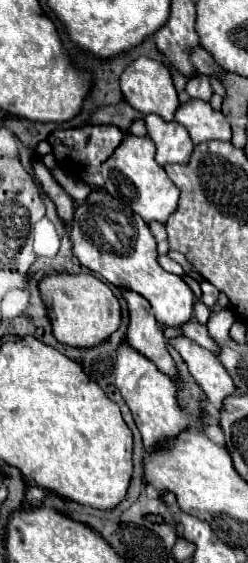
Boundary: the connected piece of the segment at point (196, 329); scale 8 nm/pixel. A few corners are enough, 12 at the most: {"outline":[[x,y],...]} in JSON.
{"outline":[[194,318],[178,328],[186,338],[196,340],[210,352],[218,344],[208,336],[204,324]]}

